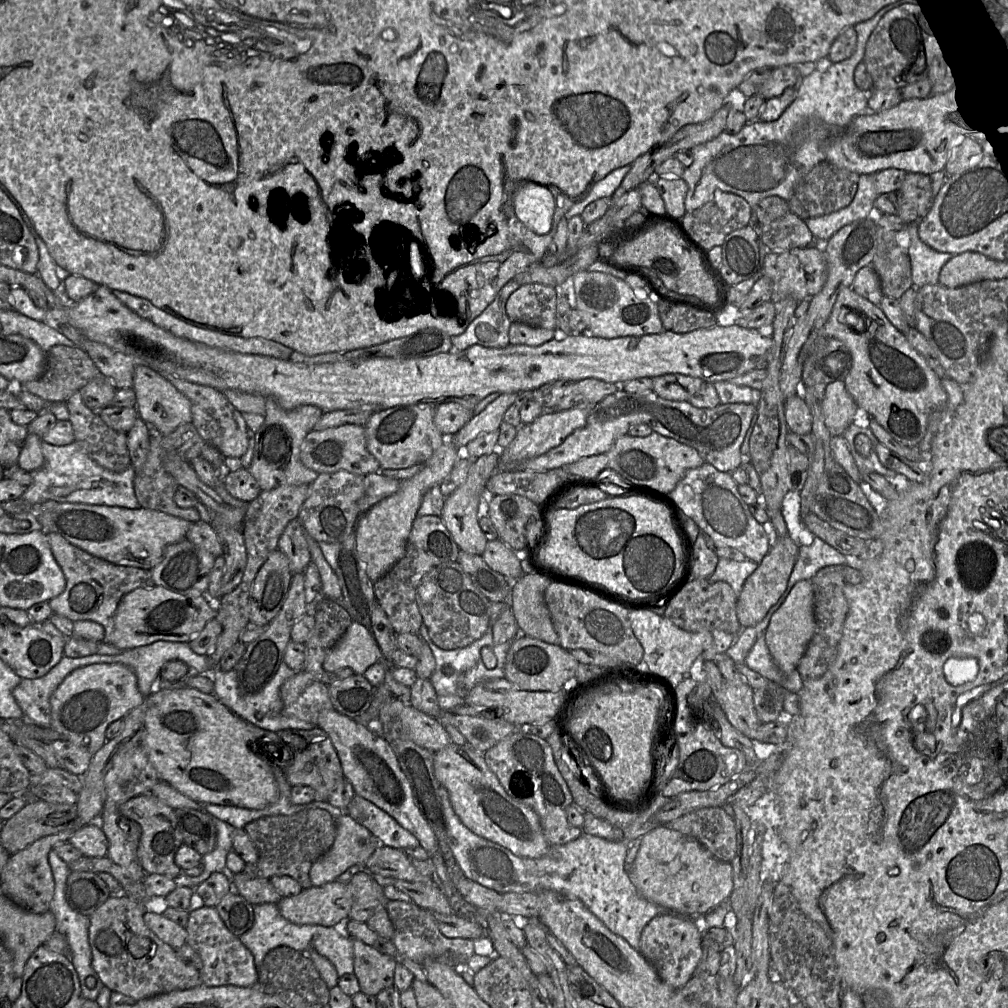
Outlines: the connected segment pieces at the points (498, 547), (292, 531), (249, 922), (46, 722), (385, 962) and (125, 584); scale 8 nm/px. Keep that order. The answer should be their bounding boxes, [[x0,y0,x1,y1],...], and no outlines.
[[482,539,524,581],[278,519,312,576],[215,890,253,937],[13,654,119,727],[352,938,397,996],[46,533,154,644]]

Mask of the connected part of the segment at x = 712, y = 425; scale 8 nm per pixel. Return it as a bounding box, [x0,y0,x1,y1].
[518,388,757,473]

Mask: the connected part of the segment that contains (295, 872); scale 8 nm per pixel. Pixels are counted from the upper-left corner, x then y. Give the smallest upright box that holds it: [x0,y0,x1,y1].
[241,808,337,889]

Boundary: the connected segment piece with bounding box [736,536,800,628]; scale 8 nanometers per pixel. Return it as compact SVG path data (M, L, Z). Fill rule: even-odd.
M789 536L778 538L756 570L745 580L736 602L736 614L741 628L760 623L784 593L798 557L799 547Z

